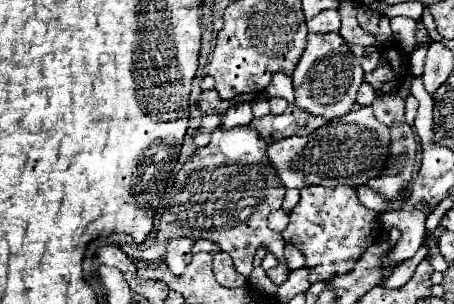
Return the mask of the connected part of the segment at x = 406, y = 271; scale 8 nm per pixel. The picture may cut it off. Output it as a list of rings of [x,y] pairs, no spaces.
[[[420,246],[420,250],[418,250],[412,258],[400,262],[400,264],[392,270],[392,274],[382,282],[382,286],[384,286],[384,288],[398,288],[398,286],[404,286],[404,284],[410,280],[410,276],[414,274],[416,266],[426,258],[426,254],[428,254],[428,248],[426,248],[426,246]]]

